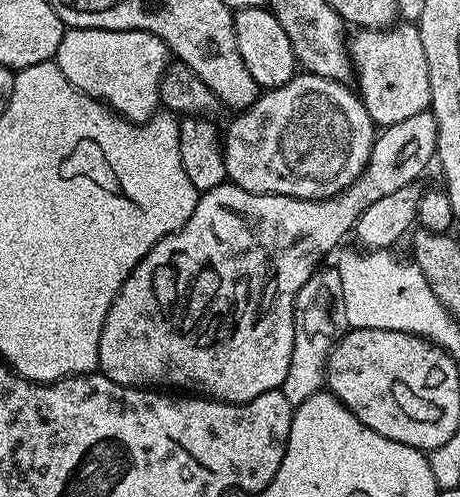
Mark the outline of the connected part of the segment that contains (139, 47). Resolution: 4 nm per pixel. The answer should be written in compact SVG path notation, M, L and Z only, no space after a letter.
M68 28L58 42L54 62L79 92L93 96L133 122L143 122L161 107L160 84L170 63L170 49L162 38L142 30Z

